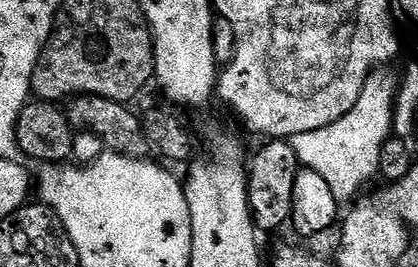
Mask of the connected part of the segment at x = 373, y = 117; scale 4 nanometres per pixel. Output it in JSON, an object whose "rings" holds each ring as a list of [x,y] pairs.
{"rings":[[[393,68],[373,70],[359,100],[355,100],[355,108],[351,108],[347,116],[327,128],[303,132],[291,139],[298,163],[306,170],[319,172],[319,176],[327,180],[338,204],[352,203],[362,193],[360,190],[378,177],[383,144],[393,134],[393,103],[397,101],[398,85],[398,71],[396,74]]]}

